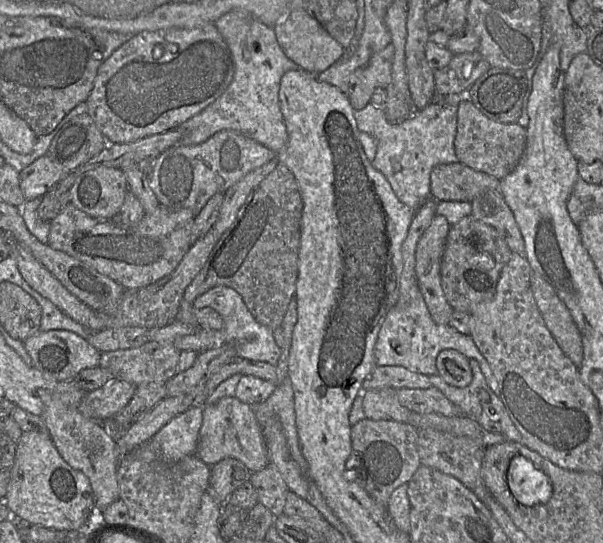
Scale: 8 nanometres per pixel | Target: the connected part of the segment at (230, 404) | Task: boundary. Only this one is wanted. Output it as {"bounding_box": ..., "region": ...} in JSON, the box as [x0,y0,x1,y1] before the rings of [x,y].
{"bounding_box":[196,396,270,472],"region":[[[236,396],[225,397],[202,408],[203,421],[199,433],[196,454],[209,466],[214,466],[224,458],[235,458],[243,462],[253,472],[270,464],[267,445],[252,406],[241,402]]]}

